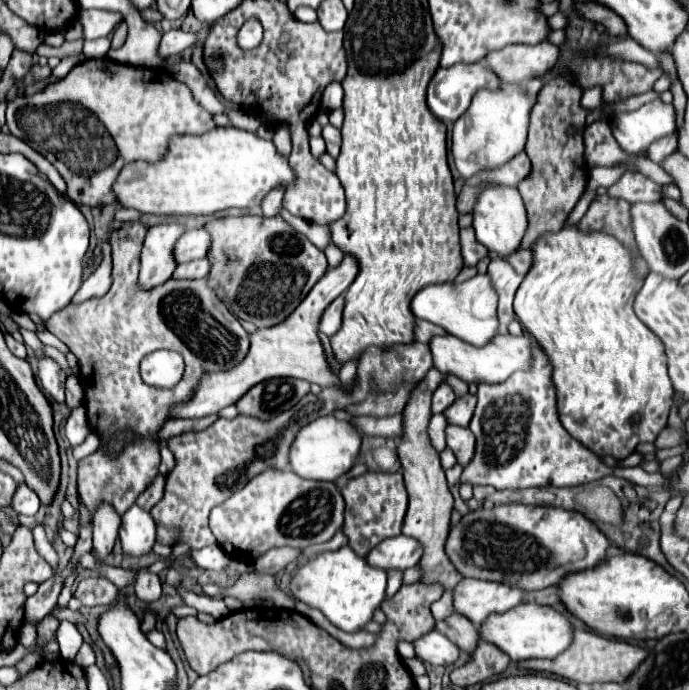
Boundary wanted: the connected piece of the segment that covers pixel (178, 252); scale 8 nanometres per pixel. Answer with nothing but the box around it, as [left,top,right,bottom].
[172,228,210,264]

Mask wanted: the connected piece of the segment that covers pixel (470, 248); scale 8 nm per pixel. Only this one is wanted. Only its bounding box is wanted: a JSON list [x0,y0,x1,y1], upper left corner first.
[460,228,488,266]

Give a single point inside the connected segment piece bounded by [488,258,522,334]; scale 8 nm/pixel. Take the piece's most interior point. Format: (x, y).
(506, 281)

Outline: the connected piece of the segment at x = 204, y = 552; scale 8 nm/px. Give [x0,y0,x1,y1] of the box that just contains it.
[190,548,224,572]

